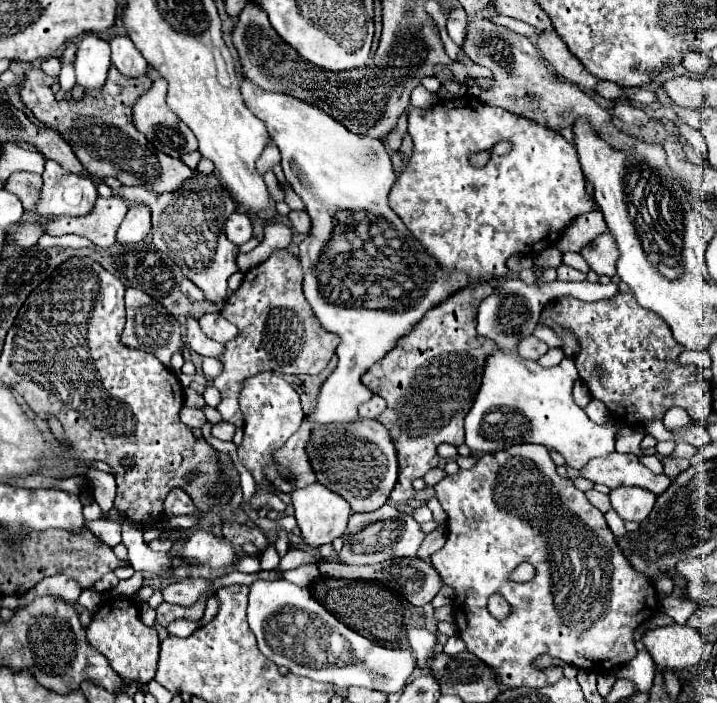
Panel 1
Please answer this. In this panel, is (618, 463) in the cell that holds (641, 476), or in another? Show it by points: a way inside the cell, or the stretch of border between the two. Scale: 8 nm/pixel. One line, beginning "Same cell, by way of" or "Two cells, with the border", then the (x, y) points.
Same cell, by way of (630, 471)

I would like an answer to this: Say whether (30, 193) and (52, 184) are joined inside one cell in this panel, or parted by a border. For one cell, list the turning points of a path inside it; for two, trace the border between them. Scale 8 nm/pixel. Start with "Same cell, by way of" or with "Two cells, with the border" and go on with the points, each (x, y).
Two cells, with the border (42, 175), (43, 188), (41, 191), (41, 198), (39, 199), (37, 209), (40, 214), (43, 214), (43, 217), (56, 217)

